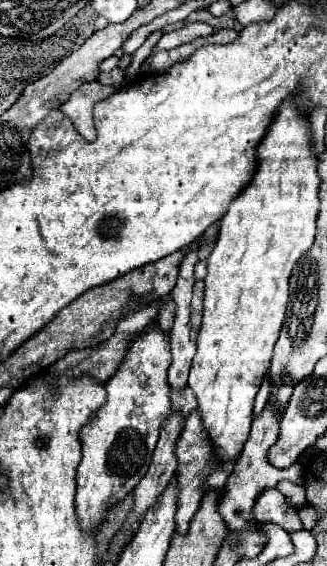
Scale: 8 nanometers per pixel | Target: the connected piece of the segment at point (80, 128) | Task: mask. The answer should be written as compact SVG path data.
M99 81L85 83L71 95L71 99L61 107L61 111L71 119L71 123L75 125L75 131L79 135L83 135L87 141L93 141L95 135L97 135L95 133L95 123L93 123L95 103L111 97L117 89L121 89L125 85L126 83L117 85L117 87L105 87Z

